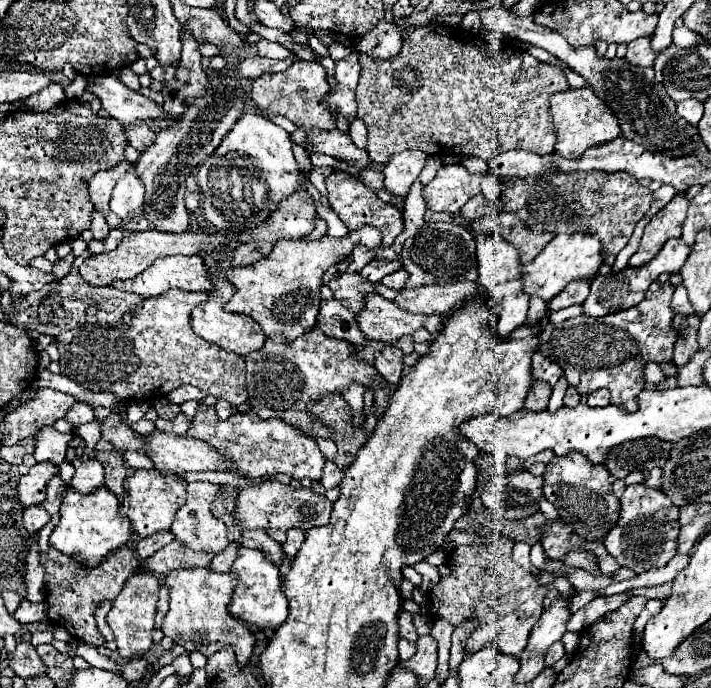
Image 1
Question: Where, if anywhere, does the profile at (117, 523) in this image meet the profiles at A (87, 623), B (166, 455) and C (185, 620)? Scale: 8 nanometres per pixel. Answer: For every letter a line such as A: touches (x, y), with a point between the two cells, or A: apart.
A: touches (75, 560)
B: apart
C: apart

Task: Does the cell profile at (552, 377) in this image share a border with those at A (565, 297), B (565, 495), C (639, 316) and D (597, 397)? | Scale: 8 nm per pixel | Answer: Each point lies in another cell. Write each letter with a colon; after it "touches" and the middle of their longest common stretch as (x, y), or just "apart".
A: apart
B: apart
C: touches (552, 361)
D: apart

